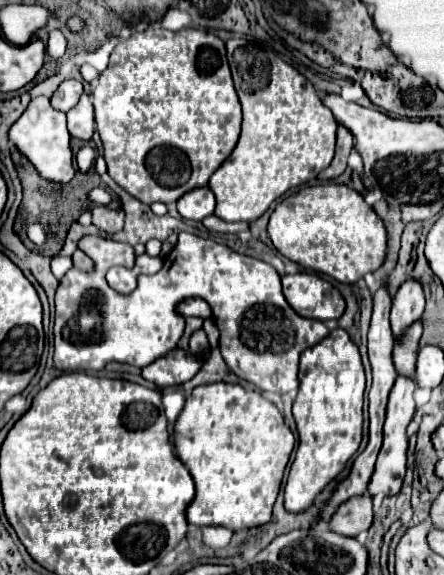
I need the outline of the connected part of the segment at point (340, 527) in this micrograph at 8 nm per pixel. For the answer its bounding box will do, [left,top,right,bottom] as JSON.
[330,494,372,536]

